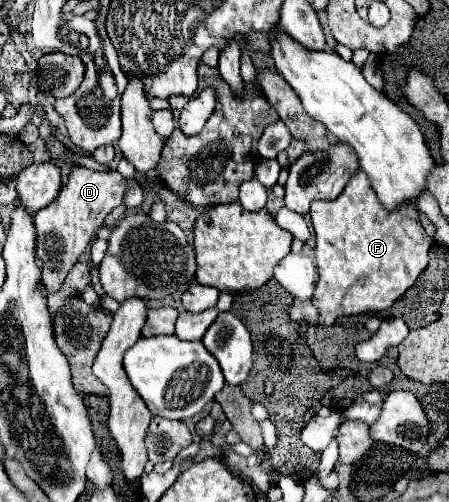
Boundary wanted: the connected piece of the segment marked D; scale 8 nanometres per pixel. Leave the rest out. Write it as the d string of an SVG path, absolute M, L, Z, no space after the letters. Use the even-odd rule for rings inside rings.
M74 166L68 174L68 182L62 186L54 202L34 214L36 226L36 256L44 262L42 284L46 292L58 290L78 256L86 250L88 242L96 236L104 218L122 202L126 180L118 172L94 172Z

